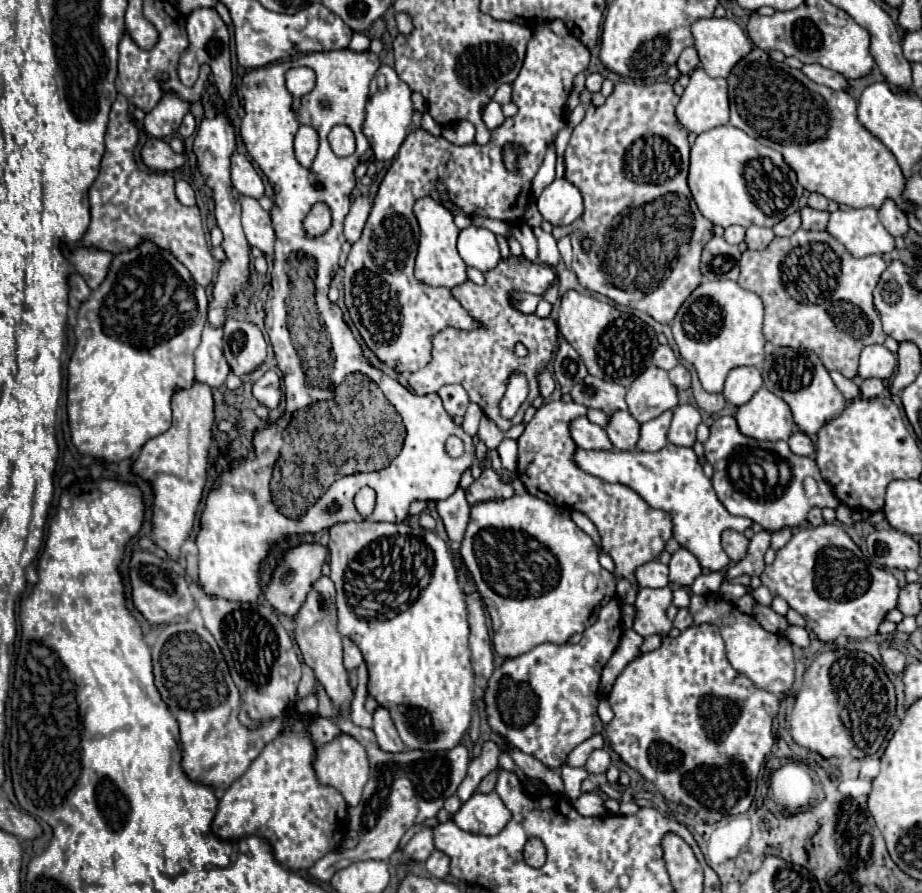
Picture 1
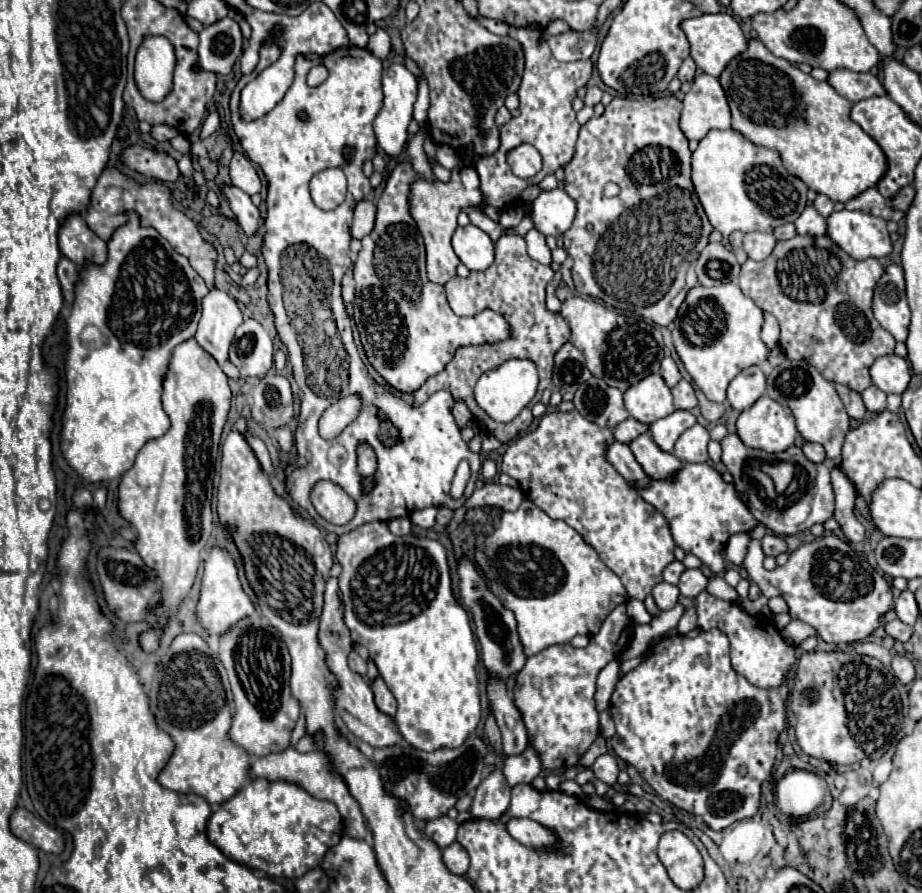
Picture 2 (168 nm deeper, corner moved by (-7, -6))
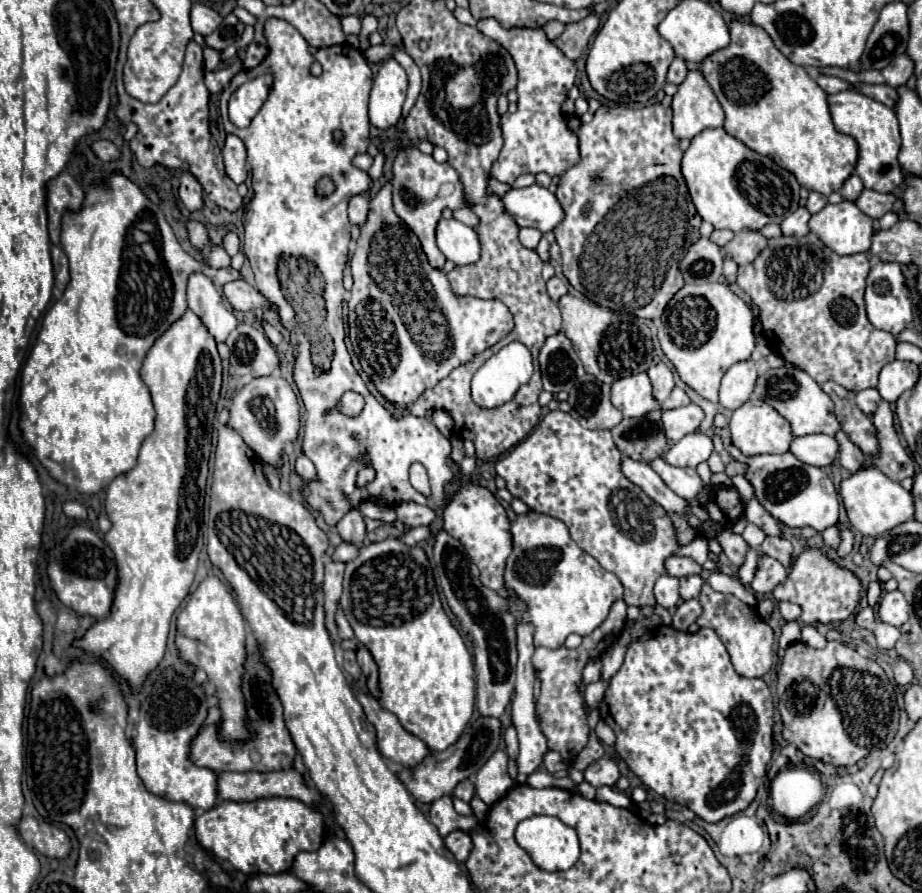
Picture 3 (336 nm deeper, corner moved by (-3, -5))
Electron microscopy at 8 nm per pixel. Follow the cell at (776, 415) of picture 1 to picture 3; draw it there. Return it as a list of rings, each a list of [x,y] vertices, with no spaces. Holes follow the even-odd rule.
[[[748,399],[740,409],[736,409],[730,417],[730,433],[732,443],[744,453],[744,455],[762,455],[762,453],[786,453],[790,449],[790,443],[794,439],[790,423],[766,401],[762,399]]]

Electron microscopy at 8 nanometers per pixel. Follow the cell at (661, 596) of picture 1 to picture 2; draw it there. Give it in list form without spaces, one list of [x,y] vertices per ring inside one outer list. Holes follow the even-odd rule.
[[[660,582],[652,588],[652,596],[654,596],[660,610],[670,610],[672,606],[678,604],[680,592],[678,592],[678,586],[668,584],[668,582]]]

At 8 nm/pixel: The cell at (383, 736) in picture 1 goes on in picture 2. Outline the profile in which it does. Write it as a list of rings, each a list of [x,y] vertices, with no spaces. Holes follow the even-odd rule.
[[[380,676],[372,682],[372,692],[374,692],[374,698],[376,698],[378,710],[382,710],[388,716],[394,716],[396,714],[396,700],[394,700],[392,692],[388,690],[386,682]]]

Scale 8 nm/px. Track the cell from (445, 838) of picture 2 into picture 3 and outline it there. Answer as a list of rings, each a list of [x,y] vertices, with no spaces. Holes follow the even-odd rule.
[[[440,797],[440,799],[436,799],[432,803],[428,821],[438,827],[438,833],[442,837],[446,837],[452,831],[460,831],[460,829],[468,831],[468,829],[476,829],[476,825],[480,825],[476,817],[458,815],[454,811],[454,807],[452,807],[452,799],[450,797]]]

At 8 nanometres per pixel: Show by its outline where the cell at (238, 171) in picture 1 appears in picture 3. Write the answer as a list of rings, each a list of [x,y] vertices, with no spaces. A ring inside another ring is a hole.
[[[228,135],[226,137],[226,145],[222,149],[224,155],[224,165],[226,165],[226,173],[228,177],[240,185],[246,181],[248,171],[246,171],[246,149],[244,143],[236,137],[236,135]]]

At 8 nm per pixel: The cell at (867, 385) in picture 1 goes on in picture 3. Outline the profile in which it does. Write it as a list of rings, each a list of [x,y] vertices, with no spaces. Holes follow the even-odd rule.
[[[872,387],[870,389],[862,389],[862,391],[856,393],[856,403],[866,415],[872,415],[876,411],[876,407],[880,405],[880,401],[882,401],[880,393],[876,389],[872,389]]]

